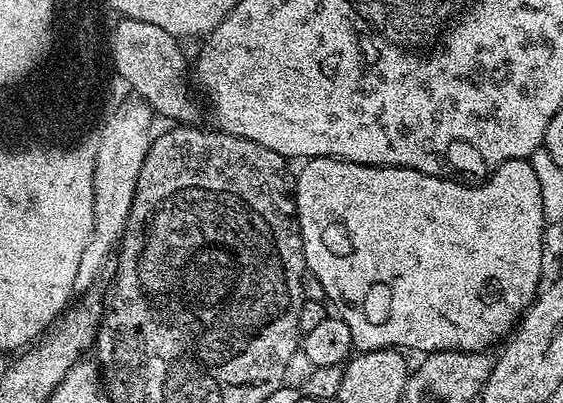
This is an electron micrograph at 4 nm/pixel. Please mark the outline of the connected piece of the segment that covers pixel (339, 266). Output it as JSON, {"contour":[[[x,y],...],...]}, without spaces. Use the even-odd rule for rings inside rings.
{"contour":[[[317,156],[306,161],[307,164],[299,172],[299,177],[293,180],[293,199],[295,201],[295,216],[297,217],[297,231],[299,234],[299,243],[303,254],[303,263],[306,271],[317,278],[321,282],[326,299],[335,303],[334,311],[340,320],[345,322],[345,326],[349,326],[349,334],[351,335],[351,343],[359,352],[372,352],[378,348],[394,348],[396,350],[408,350],[412,348],[418,354],[426,354],[428,352],[482,352],[490,349],[494,340],[502,341],[518,325],[524,312],[530,308],[531,303],[535,301],[537,293],[540,291],[541,283],[539,279],[543,276],[543,260],[545,253],[543,248],[543,229],[545,221],[543,219],[543,211],[541,210],[541,186],[537,183],[537,174],[533,174],[533,166],[530,159],[510,160],[505,162],[500,168],[494,169],[490,173],[491,176],[484,184],[458,184],[452,178],[444,178],[441,176],[427,176],[423,172],[418,172],[412,168],[381,168],[377,164],[354,164],[348,160],[334,160],[328,156]],[[455,240],[483,240],[483,244],[479,244],[479,260],[467,260],[467,256],[471,256],[471,252],[467,252],[467,248],[455,248]]]}

